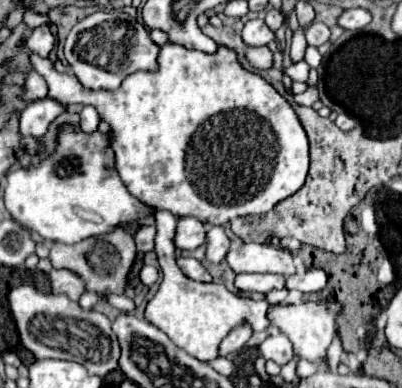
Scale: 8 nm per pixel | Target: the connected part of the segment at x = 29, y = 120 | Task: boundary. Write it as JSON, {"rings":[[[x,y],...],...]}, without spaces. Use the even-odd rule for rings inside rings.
{"rings":[[[39,99],[35,103],[29,103],[23,111],[21,111],[21,121],[19,121],[19,129],[23,135],[35,135],[41,137],[47,133],[49,125],[65,111],[65,105],[61,105],[55,99]]]}

